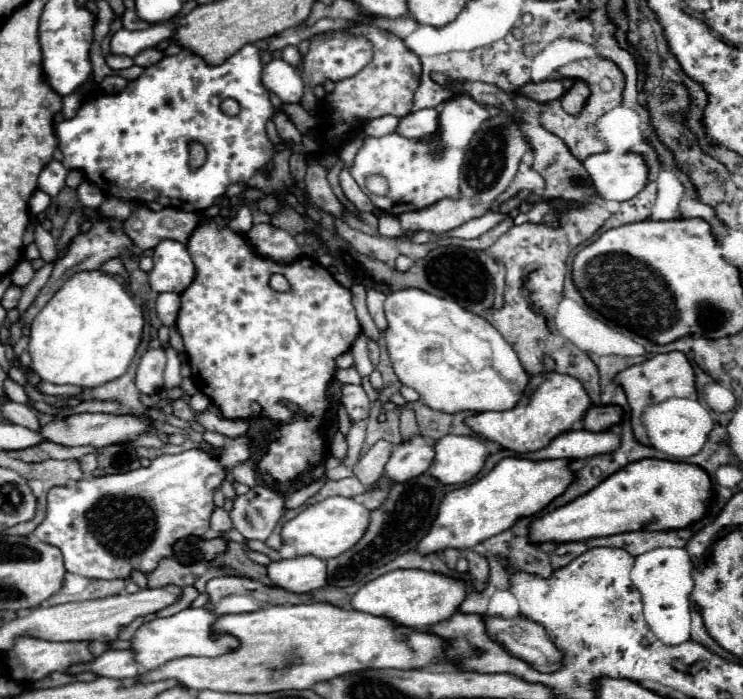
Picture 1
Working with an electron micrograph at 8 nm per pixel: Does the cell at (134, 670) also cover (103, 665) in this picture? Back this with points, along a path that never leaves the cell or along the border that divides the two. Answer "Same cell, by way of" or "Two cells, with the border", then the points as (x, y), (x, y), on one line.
Same cell, by way of (119, 673)

